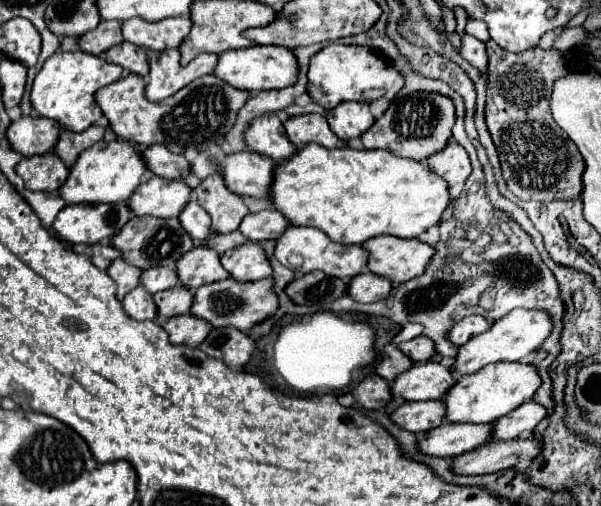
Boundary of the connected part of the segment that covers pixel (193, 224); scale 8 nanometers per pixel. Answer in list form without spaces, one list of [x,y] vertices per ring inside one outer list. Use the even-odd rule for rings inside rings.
[[[191,194],[191,200],[187,202],[187,206],[179,212],[179,222],[181,226],[189,232],[191,238],[197,240],[205,240],[211,236],[211,232],[207,232],[207,212],[203,212],[203,208],[199,208],[195,194]]]

